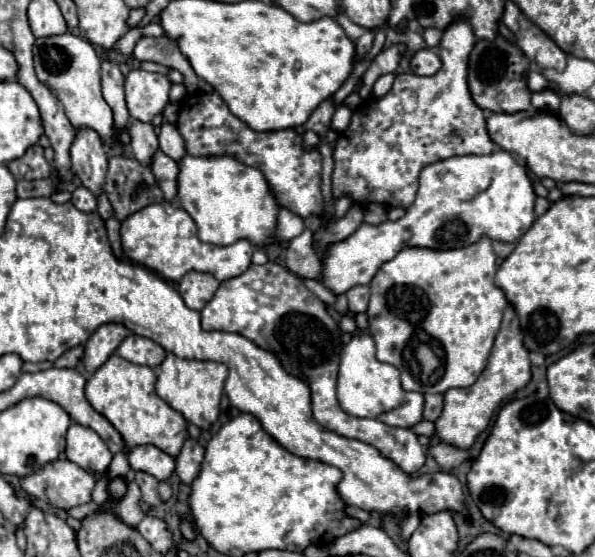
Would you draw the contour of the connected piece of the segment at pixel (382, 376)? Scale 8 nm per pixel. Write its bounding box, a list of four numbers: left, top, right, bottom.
[337,333,425,429]

